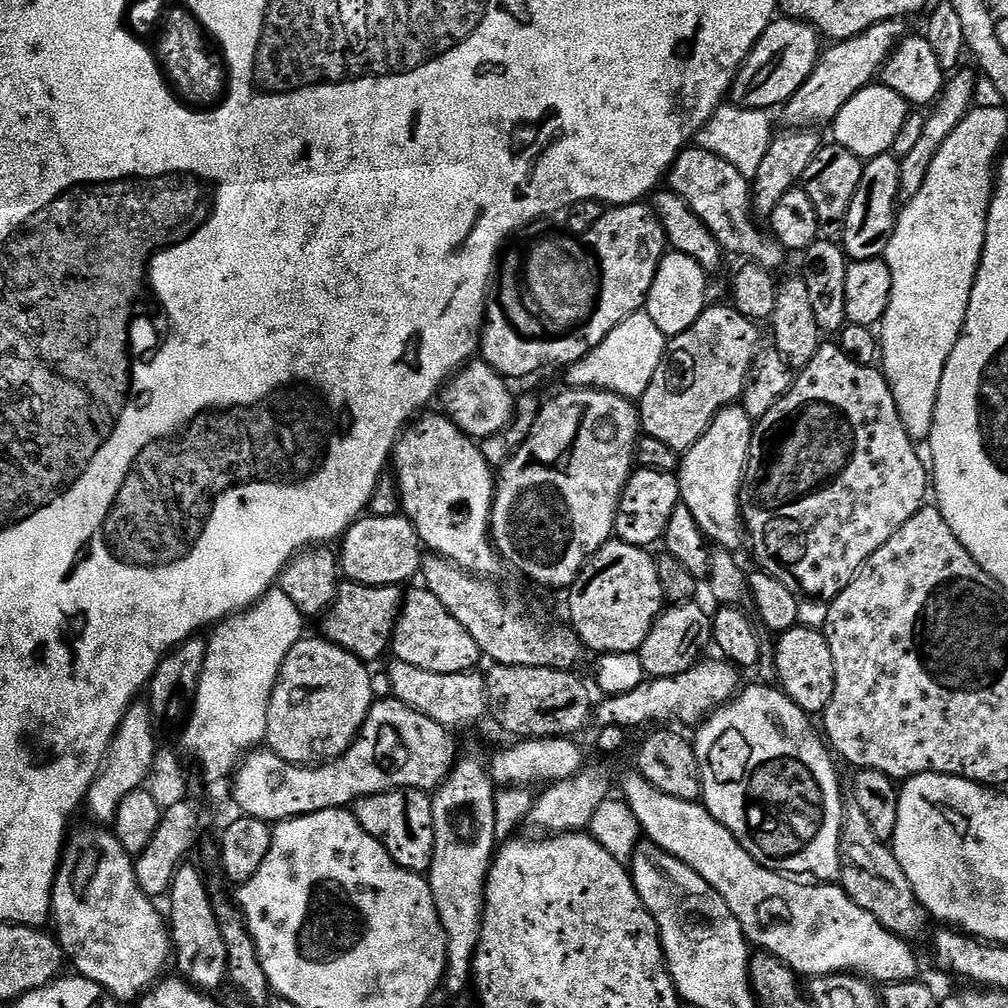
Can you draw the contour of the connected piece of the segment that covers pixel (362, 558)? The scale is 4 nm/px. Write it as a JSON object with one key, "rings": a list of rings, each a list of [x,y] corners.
{"rings":[[[365,514],[348,528],[338,544],[341,573],[351,583],[366,586],[404,586],[407,580],[421,575],[426,549],[412,521],[403,514],[378,518]]]}

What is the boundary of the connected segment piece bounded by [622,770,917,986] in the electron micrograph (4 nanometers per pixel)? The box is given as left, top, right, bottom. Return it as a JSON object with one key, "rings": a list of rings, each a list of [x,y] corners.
{"rings":[[[629,770],[624,776],[624,792],[622,799],[630,806],[630,810],[634,810],[634,818],[638,818],[640,823],[640,831],[651,843],[657,844],[662,850],[666,850],[666,854],[670,854],[674,858],[678,858],[682,862],[686,862],[686,866],[690,866],[690,870],[694,870],[694,874],[698,874],[702,878],[706,878],[706,882],[710,882],[710,886],[714,886],[714,890],[718,890],[718,894],[722,894],[722,898],[726,902],[726,906],[730,906],[730,914],[734,914],[734,918],[738,918],[738,922],[744,931],[744,938],[749,945],[756,944],[761,953],[777,956],[788,968],[804,978],[814,976],[833,976],[836,972],[846,972],[849,974],[859,974],[869,981],[877,982],[881,980],[881,985],[890,984],[906,984],[917,979],[916,976],[916,956],[912,953],[913,945],[909,941],[904,940],[900,936],[895,936],[890,930],[886,930],[882,926],[882,922],[878,922],[878,918],[874,918],[874,914],[866,914],[866,910],[862,910],[862,906],[858,906],[858,902],[854,902],[844,889],[836,882],[801,882],[799,879],[793,878],[787,874],[781,874],[770,870],[766,866],[762,866],[755,858],[750,855],[747,850],[738,842],[738,838],[734,838],[734,834],[730,834],[730,830],[726,830],[726,826],[722,826],[722,822],[718,822],[711,816],[704,807],[703,803],[694,800],[683,800],[682,798],[670,798],[670,794],[662,794],[662,790],[658,790],[651,782],[641,776],[635,770]]]}

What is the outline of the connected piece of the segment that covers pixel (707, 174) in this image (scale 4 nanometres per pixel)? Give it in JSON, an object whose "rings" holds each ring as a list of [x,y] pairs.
{"rings":[[[689,146],[678,154],[672,163],[672,169],[666,177],[667,187],[706,222],[706,226],[719,238],[719,242],[729,252],[737,252],[745,261],[760,264],[773,272],[777,271],[788,258],[787,251],[781,247],[775,237],[767,236],[757,230],[757,217],[752,207],[752,185],[734,166],[719,157],[697,146]]]}

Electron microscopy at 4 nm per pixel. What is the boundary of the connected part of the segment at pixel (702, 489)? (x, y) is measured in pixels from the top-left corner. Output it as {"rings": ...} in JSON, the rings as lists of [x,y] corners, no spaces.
{"rings":[[[737,402],[724,408],[714,422],[687,452],[683,453],[678,479],[680,498],[690,506],[698,526],[702,526],[705,537],[724,550],[745,547],[746,529],[744,516],[740,513],[741,489],[744,486],[744,471],[748,468],[748,455],[752,446],[754,422],[746,414],[743,403]]]}

